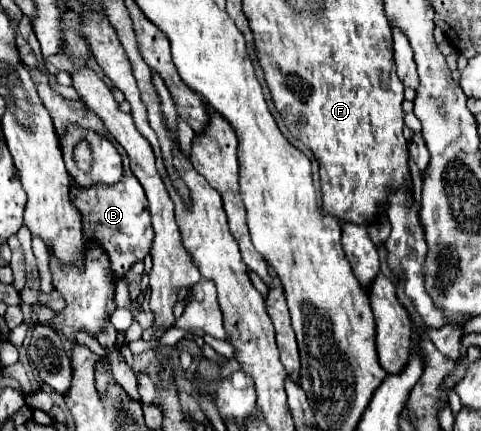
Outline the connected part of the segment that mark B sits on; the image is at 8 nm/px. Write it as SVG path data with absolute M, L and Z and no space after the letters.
M114 141L116 149L120 151L122 159L124 159L124 175L118 183L114 185L92 185L92 187L78 187L72 185L72 201L74 205L80 209L82 213L82 229L84 235L88 239L96 239L104 251L110 255L110 263L112 263L112 271L114 277L122 277L138 259L144 259L146 253L150 251L152 245L152 225L150 225L150 215L148 215L148 201L144 195L142 185L138 183L138 179L134 177L134 173L130 171L128 165L128 157L126 151Z

